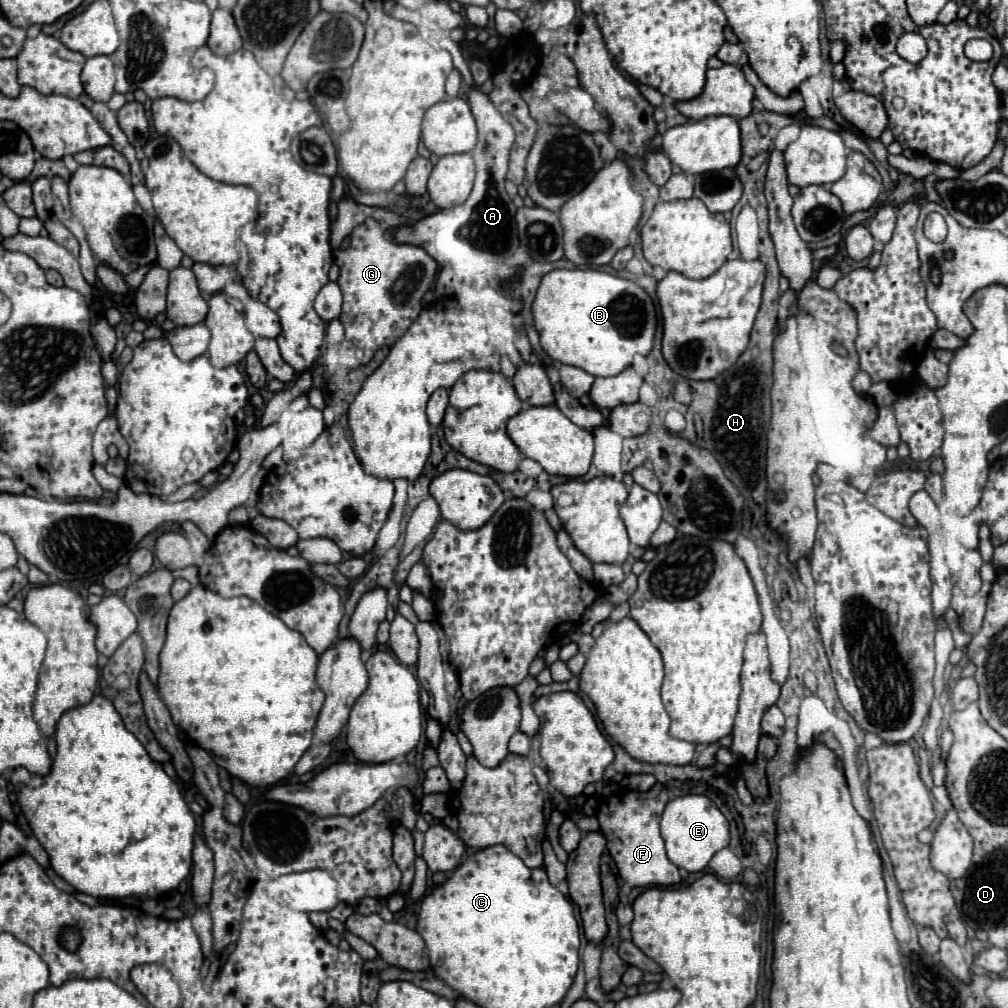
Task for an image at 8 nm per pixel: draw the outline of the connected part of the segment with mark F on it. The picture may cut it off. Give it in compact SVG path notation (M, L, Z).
M656 783L646 793L628 791L611 796L610 801L599 805L597 819L622 881L630 887L670 887L680 883L680 871L666 857L664 841L660 837L660 817L668 803L668 789Z

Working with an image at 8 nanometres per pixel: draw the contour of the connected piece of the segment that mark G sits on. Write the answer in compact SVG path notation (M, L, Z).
M372 217L350 233L348 249L334 251L334 263L340 267L338 287L344 295L340 321L346 335L340 343L340 365L356 369L368 363L376 349L392 345L414 323L422 309L422 295L436 279L438 263L418 245L396 243L394 233L382 229Z

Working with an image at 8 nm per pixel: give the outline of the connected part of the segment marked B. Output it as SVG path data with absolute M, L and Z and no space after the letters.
M554 269L544 275L532 303L534 327L554 363L610 377L632 365L634 355L648 355L658 325L650 295L630 279L598 269Z

